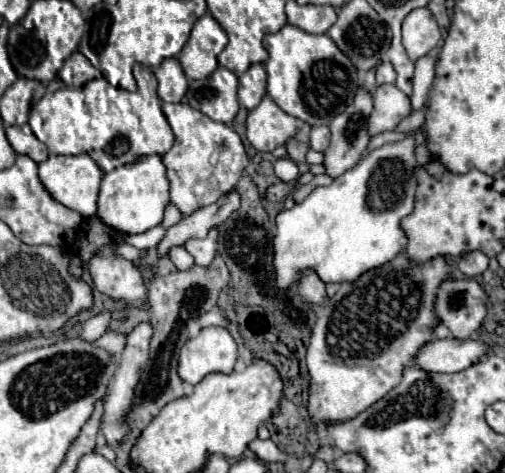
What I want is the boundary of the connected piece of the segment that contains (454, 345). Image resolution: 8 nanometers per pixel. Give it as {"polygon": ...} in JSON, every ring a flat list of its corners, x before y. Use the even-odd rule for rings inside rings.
{"polygon":[[431,339,417,351,413,363,431,373,455,373,473,365,485,353,489,353,487,345,477,339]]}

